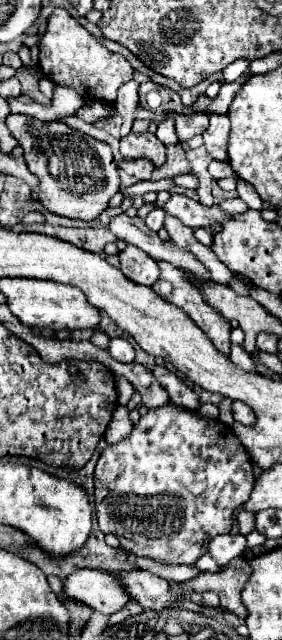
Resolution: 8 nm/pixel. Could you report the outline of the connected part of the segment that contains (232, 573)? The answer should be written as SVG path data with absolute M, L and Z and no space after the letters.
M234 558L226 568L222 568L220 572L202 572L200 576L196 576L194 580L188 580L184 584L176 584L172 582L172 592L182 594L186 590L194 590L194 592L216 592L222 600L222 608L246 618L246 608L244 602L240 600L240 592L244 588L244 584L248 582L248 576L252 574L250 564L244 558Z

